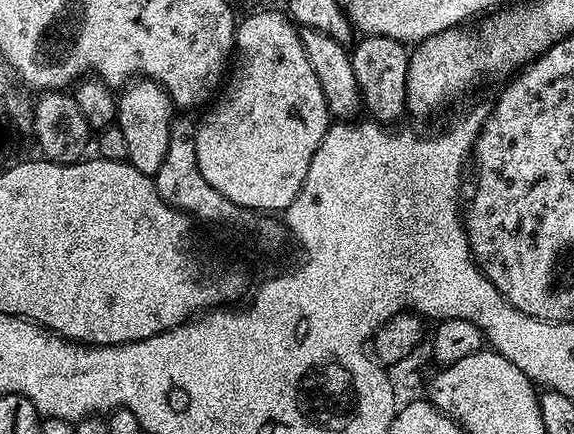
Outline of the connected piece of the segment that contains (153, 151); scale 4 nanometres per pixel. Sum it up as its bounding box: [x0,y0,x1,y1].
[115,78,173,177]

